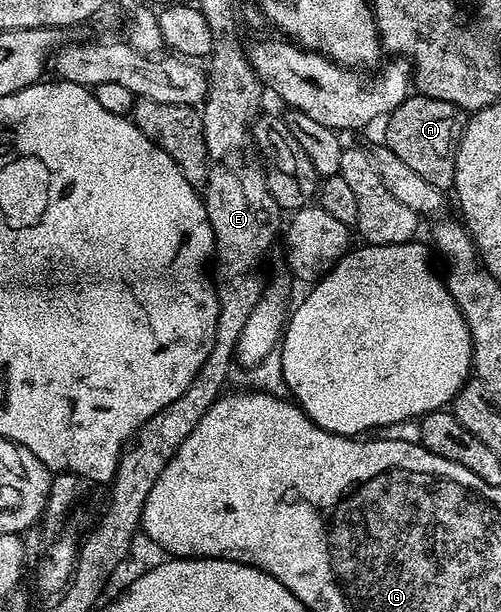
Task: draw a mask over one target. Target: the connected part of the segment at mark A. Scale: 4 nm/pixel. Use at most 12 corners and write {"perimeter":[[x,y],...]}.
{"perimeter":[[410,94],[387,116],[384,146],[448,192],[466,112]]}

